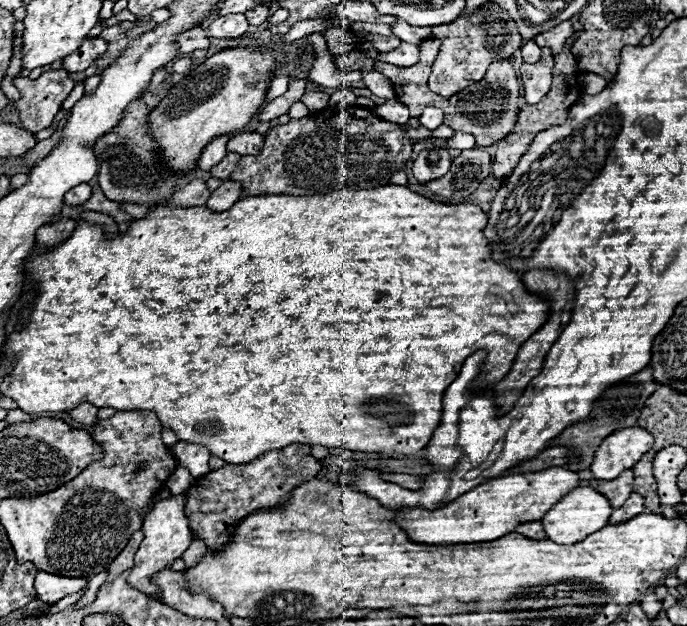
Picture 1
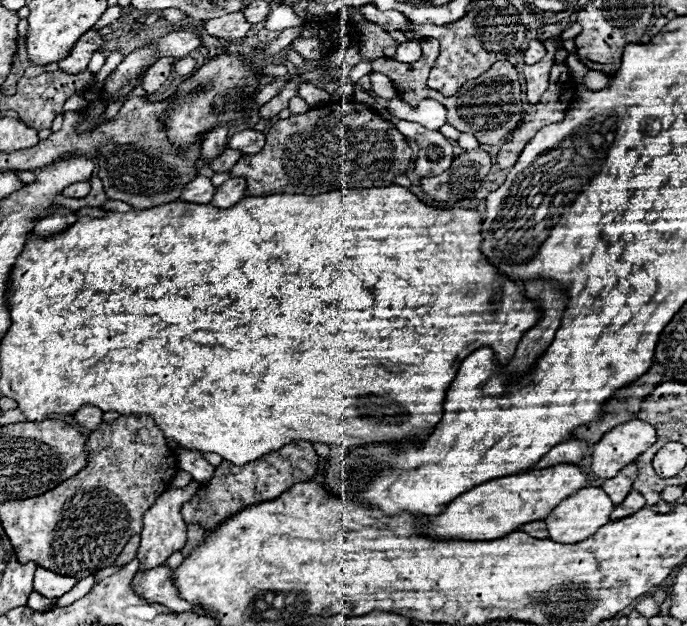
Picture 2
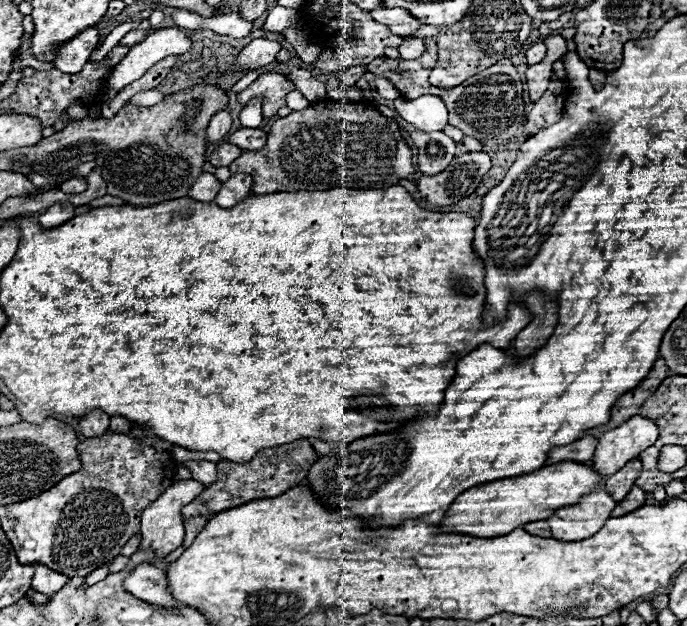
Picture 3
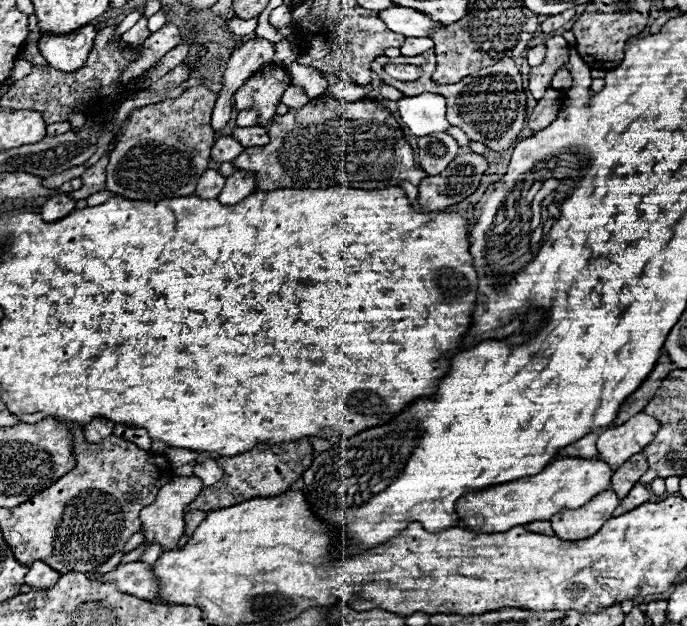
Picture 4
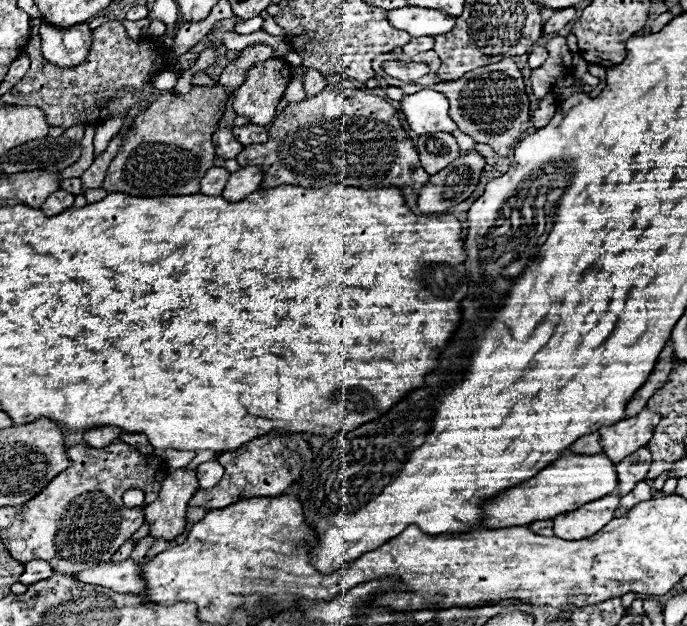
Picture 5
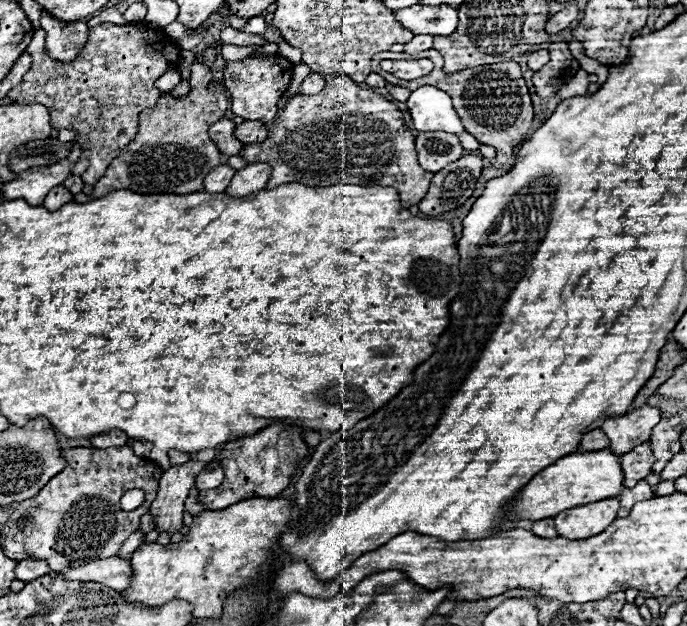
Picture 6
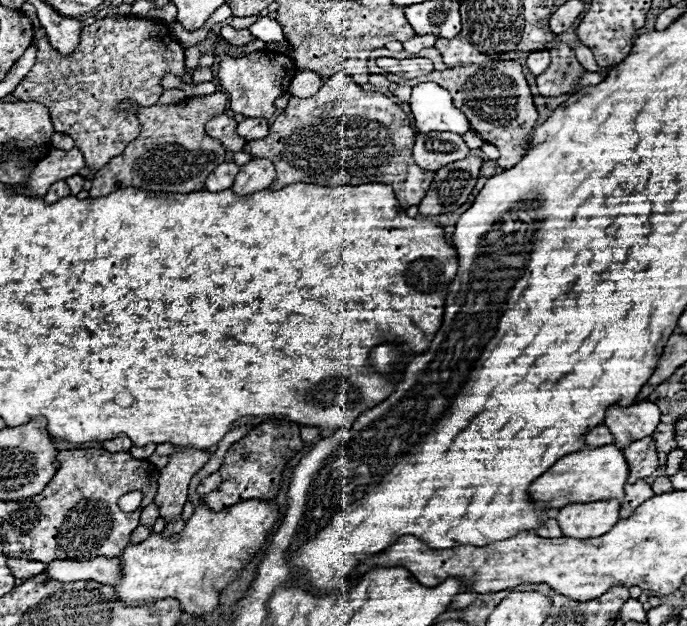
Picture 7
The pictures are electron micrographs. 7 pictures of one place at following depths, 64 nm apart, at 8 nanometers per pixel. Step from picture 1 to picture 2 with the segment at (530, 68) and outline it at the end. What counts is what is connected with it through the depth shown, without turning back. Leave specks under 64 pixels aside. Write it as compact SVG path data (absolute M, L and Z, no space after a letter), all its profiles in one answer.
M546 42L546 56L532 64L532 66L524 66L522 74L524 74L524 82L526 82L526 96L528 96L528 102L530 104L536 104L540 102L540 96L546 92L548 88L548 78L550 78L550 68L554 64L554 52L556 52L556 46L554 42Z

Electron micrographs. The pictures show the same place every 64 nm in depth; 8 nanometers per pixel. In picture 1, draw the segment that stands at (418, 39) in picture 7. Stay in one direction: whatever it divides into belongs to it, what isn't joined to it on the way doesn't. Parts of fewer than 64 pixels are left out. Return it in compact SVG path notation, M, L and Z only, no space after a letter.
M402 42L396 50L386 52L386 54L378 54L374 58L376 62L386 62L386 64L394 64L394 66L414 66L418 62L418 46Z

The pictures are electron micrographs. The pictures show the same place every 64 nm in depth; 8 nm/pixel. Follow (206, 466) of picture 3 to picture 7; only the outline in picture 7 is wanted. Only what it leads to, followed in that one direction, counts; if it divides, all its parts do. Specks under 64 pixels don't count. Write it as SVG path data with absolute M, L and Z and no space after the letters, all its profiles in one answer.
M218 472L210 474L208 478L204 478L204 480L200 482L200 486L198 486L198 494L200 494L200 496L204 496L204 494L208 494L208 492L216 490L216 488L220 486L220 482L222 482L222 478L220 478L220 474L218 474Z

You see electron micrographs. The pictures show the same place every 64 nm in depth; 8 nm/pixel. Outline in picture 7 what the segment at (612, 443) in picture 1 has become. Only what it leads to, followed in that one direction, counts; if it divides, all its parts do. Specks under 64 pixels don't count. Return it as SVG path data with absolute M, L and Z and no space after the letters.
M648 400L632 406L610 406L604 418L604 426L614 436L614 446L624 450L628 444L652 436L660 424L660 408Z

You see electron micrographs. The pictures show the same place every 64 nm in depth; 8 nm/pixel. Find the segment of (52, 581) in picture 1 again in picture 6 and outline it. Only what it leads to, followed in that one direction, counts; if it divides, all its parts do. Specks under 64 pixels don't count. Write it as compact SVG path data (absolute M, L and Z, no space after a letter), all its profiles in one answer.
M22 560L16 566L16 580L32 582L44 574L50 574L50 568L44 560Z

